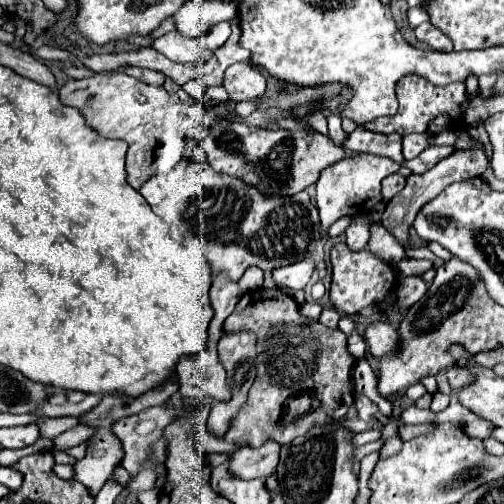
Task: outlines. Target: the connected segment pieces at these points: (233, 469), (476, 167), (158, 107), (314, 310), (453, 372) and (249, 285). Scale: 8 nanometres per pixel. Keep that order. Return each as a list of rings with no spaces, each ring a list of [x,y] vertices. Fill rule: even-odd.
[[[268,441],[266,445],[262,445],[258,449],[256,447],[244,447],[244,449],[240,449],[240,453],[232,453],[228,471],[238,479],[266,479],[266,477],[276,473],[278,453],[280,453],[280,445],[272,443],[272,441]]]
[[[470,149],[470,151],[454,151],[452,155],[448,155],[446,159],[438,161],[438,165],[434,165],[430,171],[422,173],[422,175],[410,175],[406,179],[406,187],[390,199],[384,215],[382,215],[382,225],[398,239],[398,241],[406,241],[408,239],[408,229],[412,227],[412,221],[416,217],[416,213],[422,209],[422,205],[426,205],[432,197],[436,197],[436,193],[440,193],[444,187],[448,187],[454,181],[464,181],[464,179],[472,179],[472,177],[480,177],[488,167],[488,159],[484,155],[482,149]]]
[[[108,71],[108,73],[94,73],[86,79],[70,79],[64,87],[58,89],[60,101],[64,105],[76,107],[84,113],[86,121],[100,131],[100,135],[110,139],[122,139],[128,143],[126,153],[126,173],[128,183],[134,189],[140,189],[146,179],[154,175],[154,149],[158,145],[156,135],[164,123],[166,107],[172,105],[170,95],[160,85],[148,85],[138,79],[128,77],[124,71]]]
[[[306,301],[306,303],[300,305],[300,313],[304,317],[310,317],[310,319],[318,319],[320,317],[320,311],[322,311],[322,307],[320,307],[318,301]]]
[[[456,367],[456,369],[444,369],[442,373],[448,375],[448,381],[450,381],[450,387],[457,391],[462,387],[467,387],[474,381],[473,375],[466,369]]]
[[[256,266],[249,267],[244,277],[238,281],[240,289],[244,289],[244,293],[252,293],[256,289],[262,289],[262,283],[264,283],[264,272]]]

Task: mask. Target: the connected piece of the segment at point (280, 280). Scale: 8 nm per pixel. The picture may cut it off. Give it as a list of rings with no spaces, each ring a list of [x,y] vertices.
[[[300,261],[296,265],[288,265],[284,269],[274,269],[272,277],[276,281],[276,285],[284,285],[290,289],[304,289],[312,277],[316,269],[314,261]]]

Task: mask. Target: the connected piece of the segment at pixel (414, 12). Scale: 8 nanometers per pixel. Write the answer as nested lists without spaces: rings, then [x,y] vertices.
[[[414,7],[414,9],[408,11],[408,23],[410,23],[412,29],[416,29],[420,23],[424,23],[428,19],[430,19],[430,15],[424,9],[420,9],[420,7]]]

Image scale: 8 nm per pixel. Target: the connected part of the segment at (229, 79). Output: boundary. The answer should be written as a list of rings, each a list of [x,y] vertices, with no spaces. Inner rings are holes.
[[[240,61],[226,69],[224,87],[230,93],[232,101],[258,99],[266,91],[266,79],[262,71],[252,65],[252,61]]]

